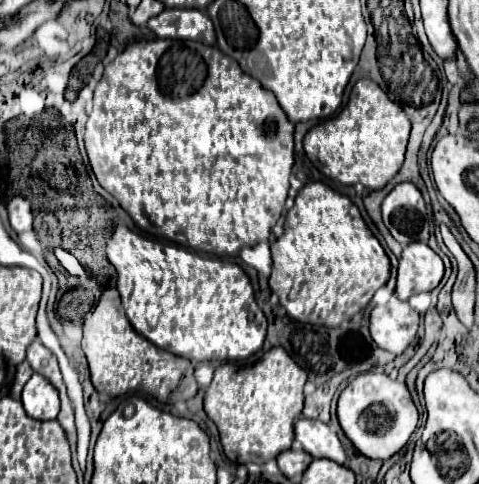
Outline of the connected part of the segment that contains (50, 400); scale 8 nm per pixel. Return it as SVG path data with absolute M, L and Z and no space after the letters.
M33 374L23 388L23 406L35 420L55 420L59 414L59 394L51 382L41 376Z

